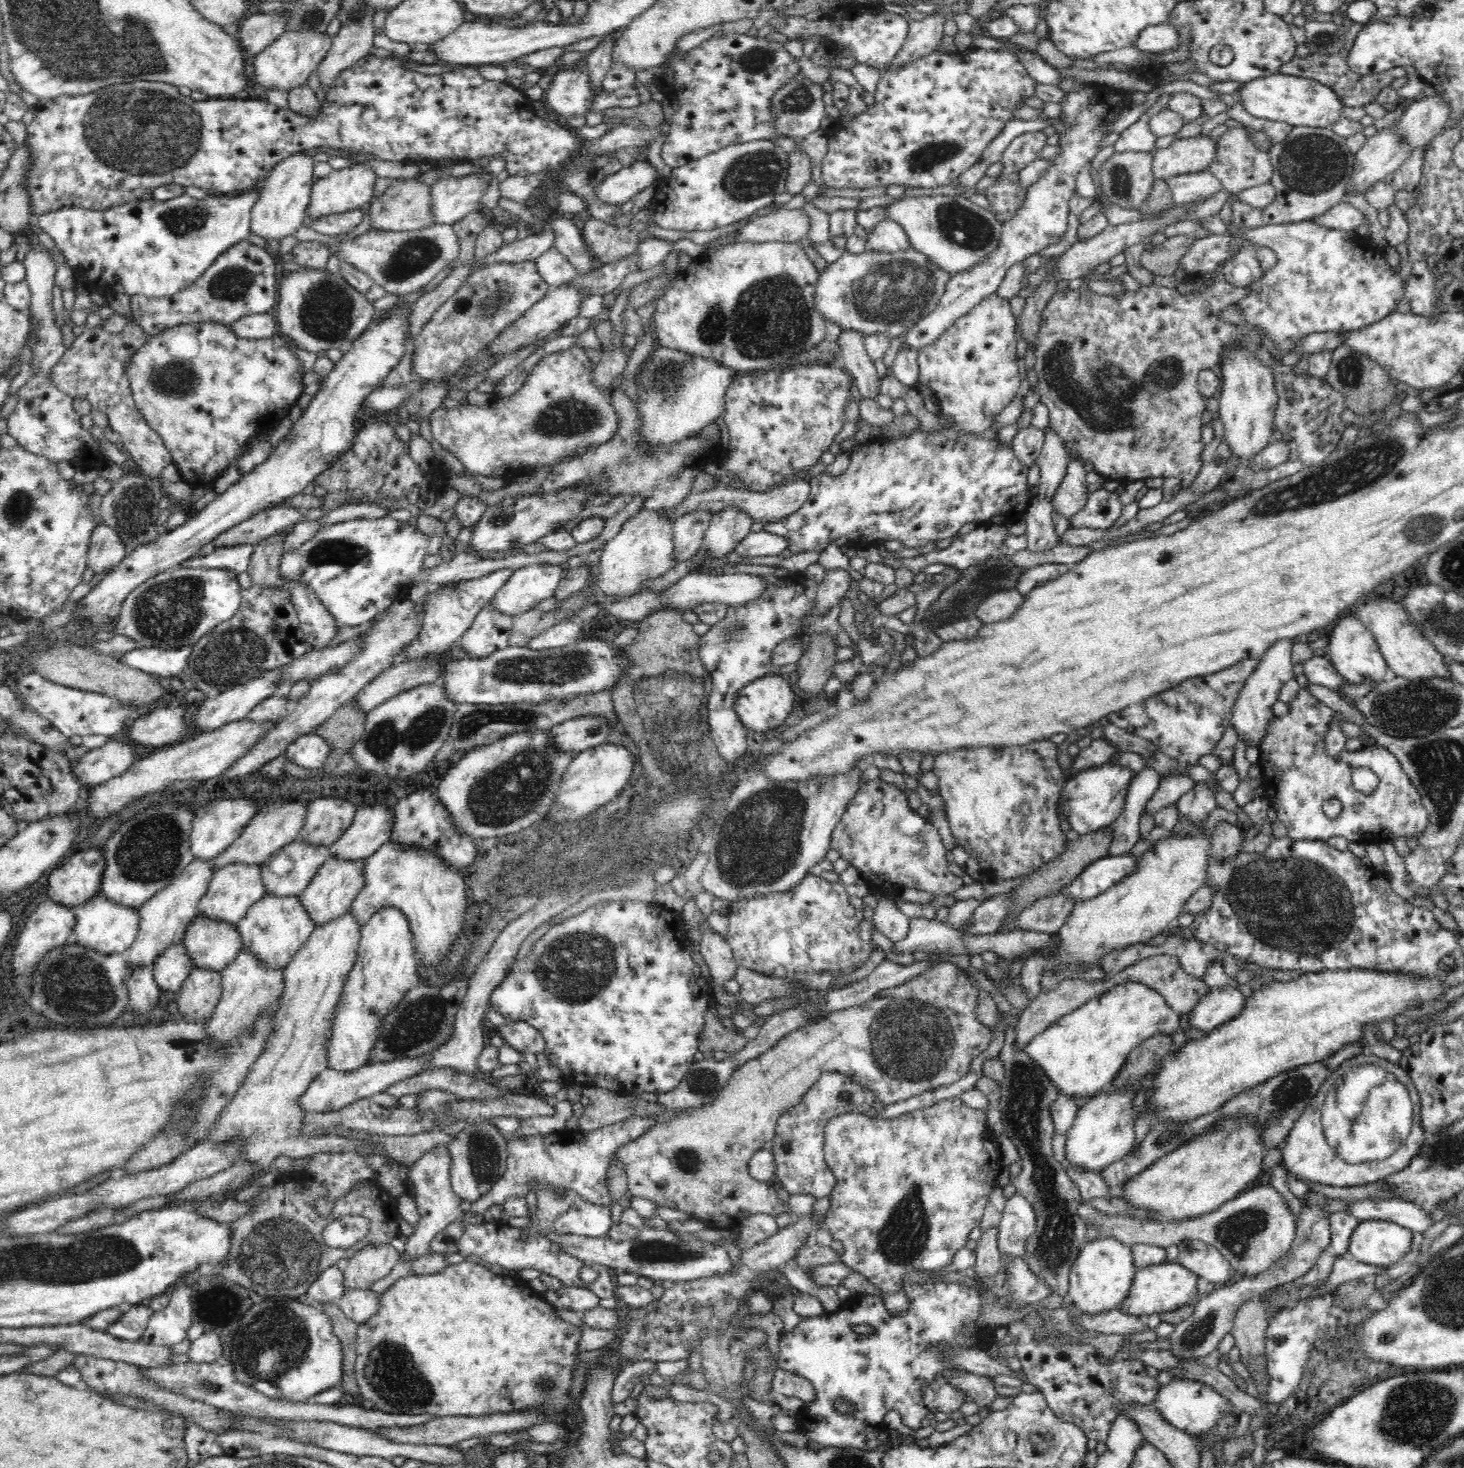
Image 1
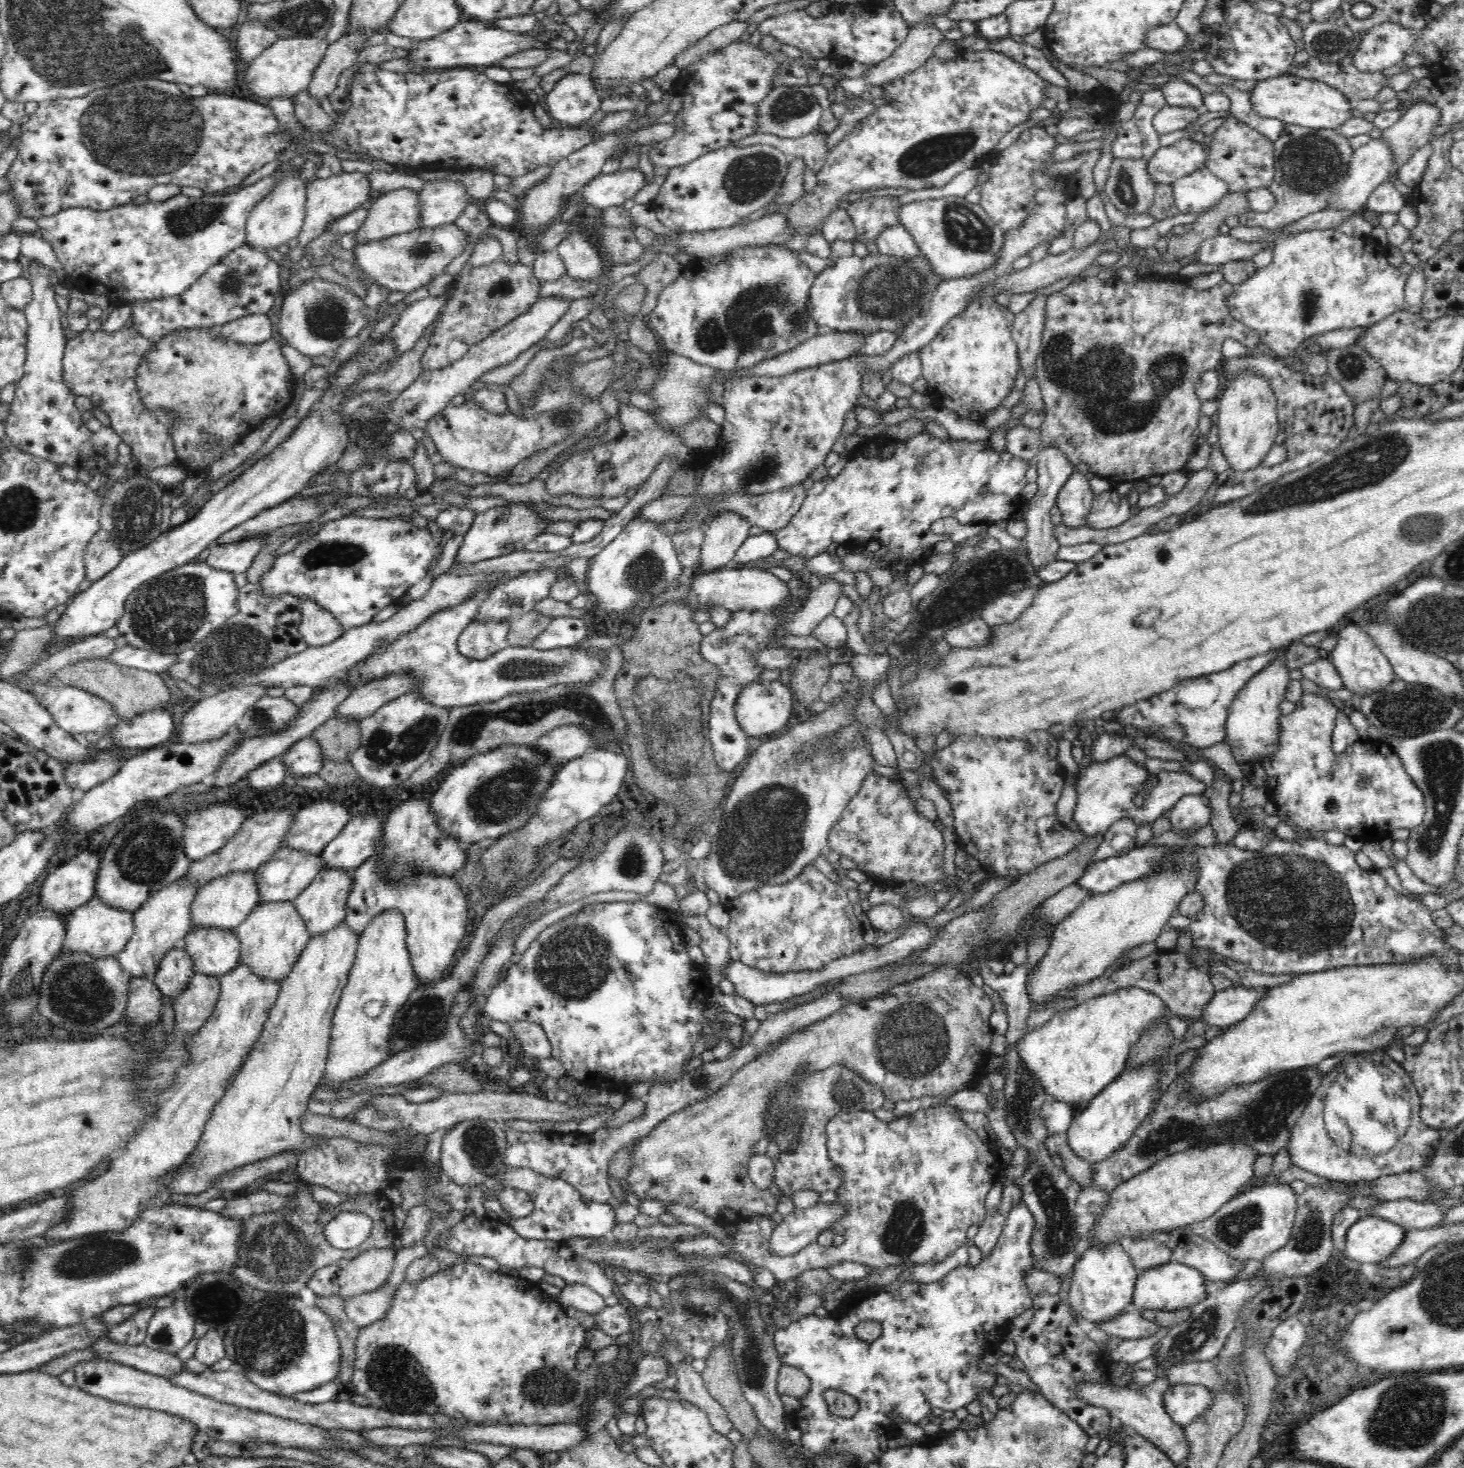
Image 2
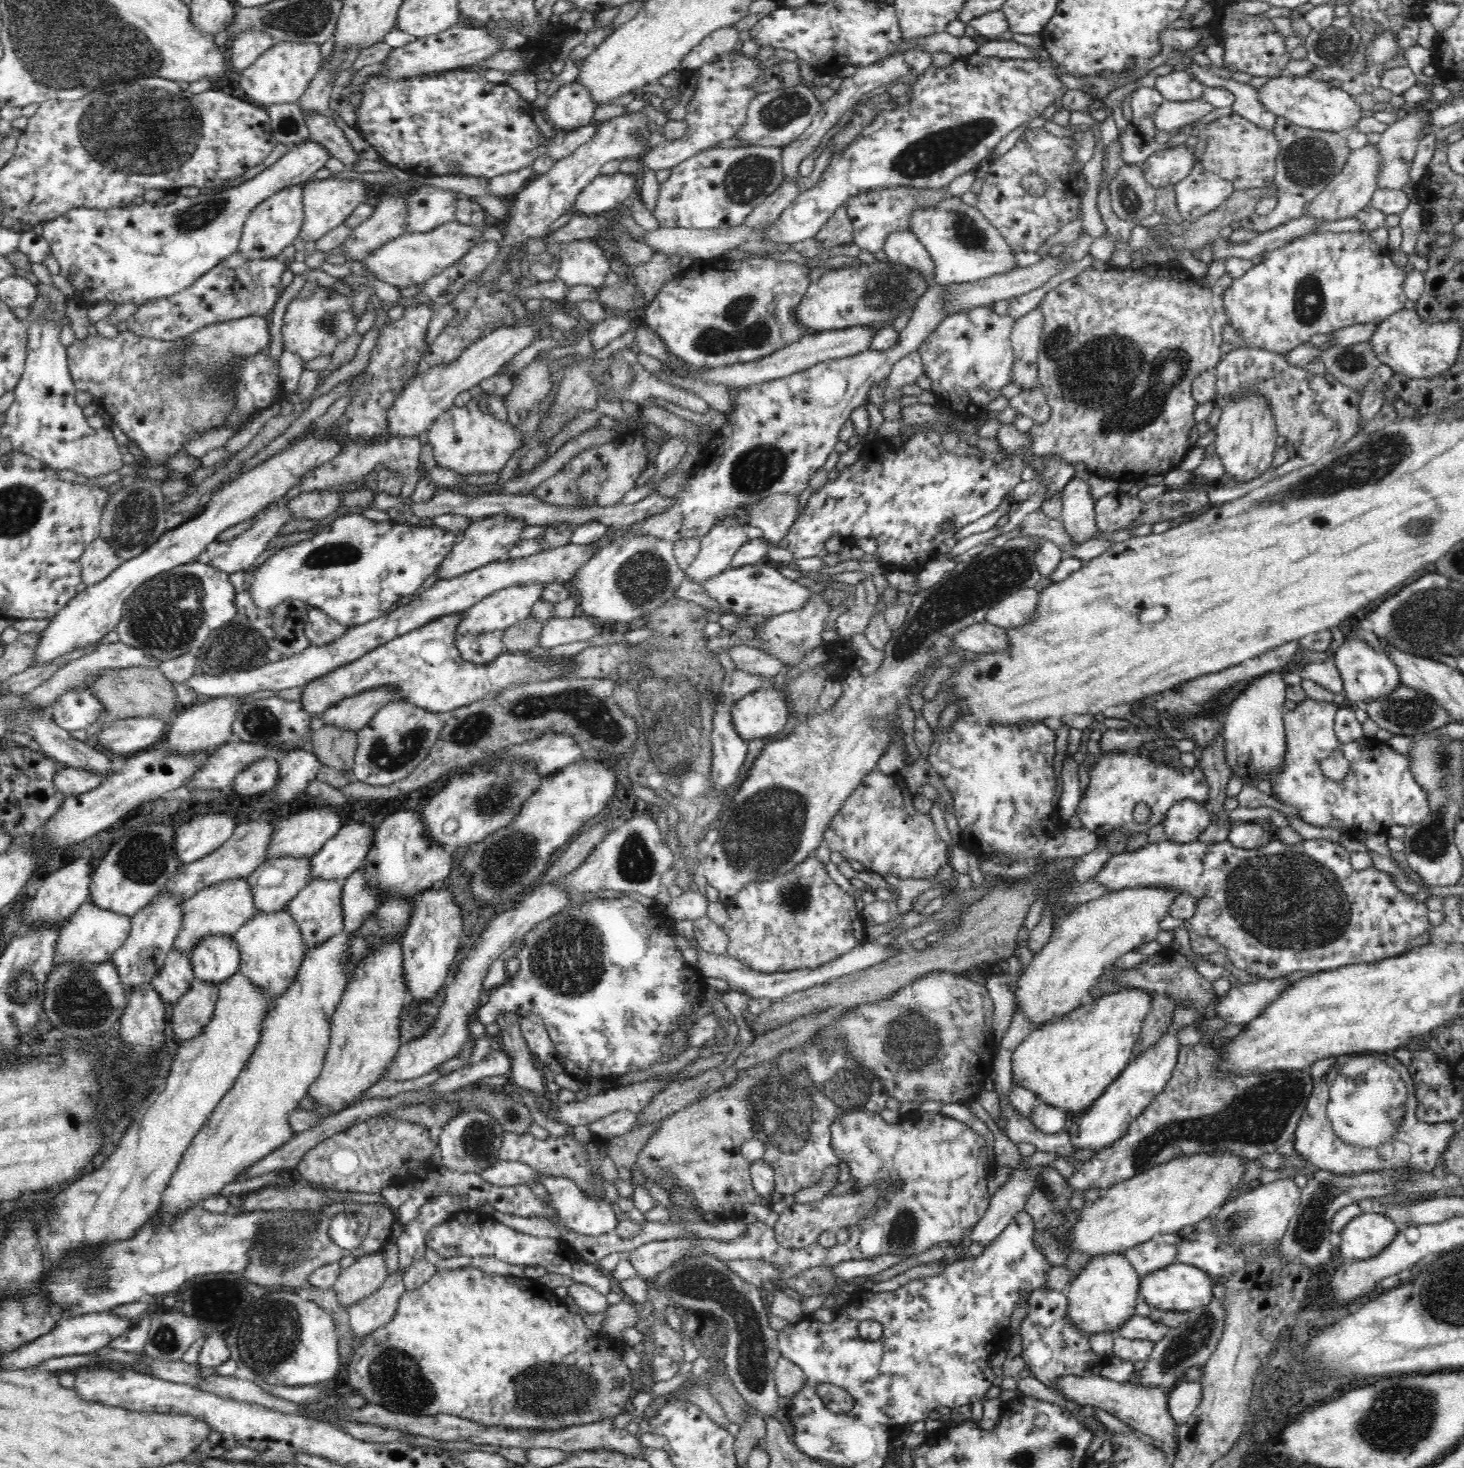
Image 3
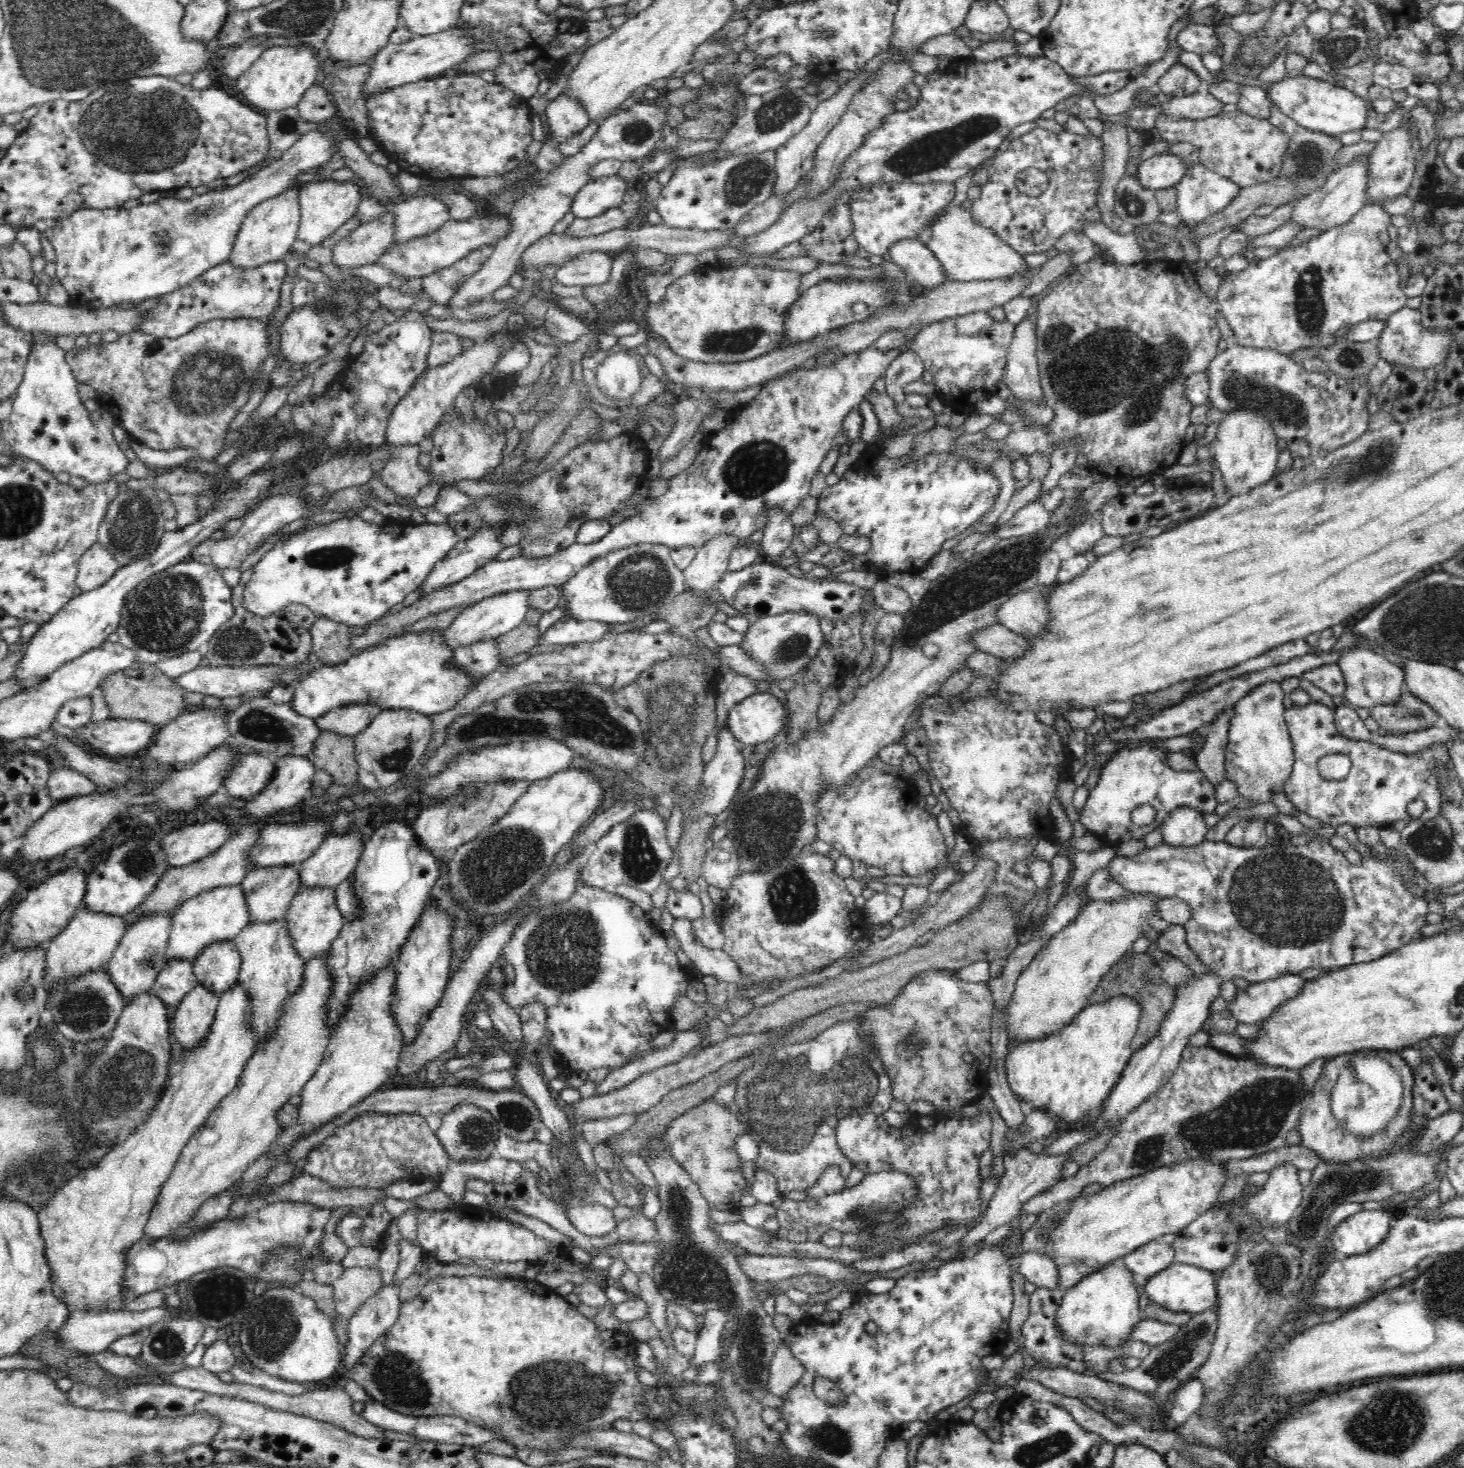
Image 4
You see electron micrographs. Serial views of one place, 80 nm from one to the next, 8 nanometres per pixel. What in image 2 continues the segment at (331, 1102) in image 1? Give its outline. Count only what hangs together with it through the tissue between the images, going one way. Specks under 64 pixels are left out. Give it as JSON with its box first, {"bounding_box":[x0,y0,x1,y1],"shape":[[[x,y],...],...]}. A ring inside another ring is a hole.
{"bounding_box":[311,980,484,1102],"shape":[[[474,980],[464,986],[464,990],[458,992],[458,996],[455,1008],[453,1009],[451,1018],[446,1022],[446,1030],[442,1032],[442,1036],[434,1042],[424,1042],[416,1048],[408,1048],[408,1050],[400,1050],[398,1054],[394,1054],[388,1057],[382,1064],[378,1064],[377,1067],[372,1068],[368,1074],[364,1076],[358,1076],[356,1080],[350,1081],[348,1088],[335,1089],[327,1086],[327,1084],[319,1084],[316,1089],[313,1090],[311,1098],[318,1102],[334,1102],[334,1100],[344,1100],[344,1098],[352,1098],[360,1092],[366,1092],[366,1090],[376,1090],[385,1087],[400,1085],[403,1083],[417,1082],[422,1076],[434,1072],[441,1064],[444,1063],[462,1063],[466,1058],[470,1058],[472,1054],[482,1052],[483,1045],[473,1046],[471,1040],[465,1036],[464,1031],[459,1027],[458,1021],[462,1020],[464,1012],[470,1008],[470,1006],[477,1006],[482,1009],[484,1001],[478,999],[472,999],[469,996],[469,990]]]}

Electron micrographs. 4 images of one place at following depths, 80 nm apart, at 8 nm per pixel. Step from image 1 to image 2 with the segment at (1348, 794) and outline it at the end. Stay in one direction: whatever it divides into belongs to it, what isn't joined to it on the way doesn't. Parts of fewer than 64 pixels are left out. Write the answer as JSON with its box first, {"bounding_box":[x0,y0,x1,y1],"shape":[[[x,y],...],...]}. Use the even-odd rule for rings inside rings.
{"bounding_box":[1262,692,1427,842],"shape":[[[1303,692],[1300,700],[1296,703],[1296,708],[1293,712],[1283,715],[1279,720],[1280,738],[1278,738],[1278,748],[1262,762],[1265,772],[1267,774],[1266,789],[1268,791],[1269,800],[1280,810],[1286,812],[1286,816],[1291,818],[1293,822],[1292,827],[1296,830],[1296,833],[1301,830],[1308,830],[1308,832],[1328,832],[1328,830],[1338,830],[1338,832],[1344,832],[1346,836],[1352,838],[1362,839],[1364,842],[1377,842],[1388,838],[1390,832],[1398,830],[1398,828],[1408,828],[1412,831],[1416,826],[1420,826],[1424,820],[1427,808],[1425,807],[1425,798],[1423,792],[1414,784],[1412,777],[1406,772],[1403,762],[1394,749],[1390,747],[1386,742],[1382,741],[1378,736],[1374,739],[1359,740],[1358,745],[1351,745],[1341,755],[1337,755],[1332,749],[1332,733],[1333,726],[1335,725],[1337,714],[1339,709],[1334,706],[1328,699],[1315,695],[1313,693]],[[1329,802],[1335,802],[1337,804],[1337,811],[1331,813],[1328,810],[1327,804]]]}

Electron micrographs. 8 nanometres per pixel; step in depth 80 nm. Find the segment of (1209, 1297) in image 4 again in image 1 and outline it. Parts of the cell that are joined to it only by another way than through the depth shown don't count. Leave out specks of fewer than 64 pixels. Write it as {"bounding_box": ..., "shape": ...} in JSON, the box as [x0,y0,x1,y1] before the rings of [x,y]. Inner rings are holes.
{"bounding_box":[1119,1262,1198,1318],"shape":[[[1164,1262],[1151,1264],[1137,1269],[1128,1296],[1119,1306],[1120,1312],[1140,1318],[1150,1314],[1178,1310],[1185,1304],[1192,1303],[1198,1296],[1196,1289],[1197,1274],[1179,1263]]]}

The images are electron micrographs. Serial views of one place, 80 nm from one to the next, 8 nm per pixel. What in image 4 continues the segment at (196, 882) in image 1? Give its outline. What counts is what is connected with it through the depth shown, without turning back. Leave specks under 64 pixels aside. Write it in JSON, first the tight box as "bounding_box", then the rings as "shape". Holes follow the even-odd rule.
{"bounding_box":[107,913,172,1005],"shape":[[[144,913],[136,919],[122,938],[107,965],[107,972],[118,992],[122,993],[126,1005],[134,1002],[140,993],[150,992],[158,974],[166,967],[166,950],[172,928],[172,915],[166,913]]]}

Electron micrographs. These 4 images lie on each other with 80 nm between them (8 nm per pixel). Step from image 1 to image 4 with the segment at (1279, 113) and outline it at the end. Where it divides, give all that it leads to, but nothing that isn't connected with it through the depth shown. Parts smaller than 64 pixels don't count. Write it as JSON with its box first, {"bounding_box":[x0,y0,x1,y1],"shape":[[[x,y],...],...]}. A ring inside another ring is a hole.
{"bounding_box":[1267,75,1372,137],"shape":[[[1304,75],[1286,76],[1280,82],[1273,82],[1267,90],[1267,97],[1272,104],[1277,104],[1284,115],[1300,126],[1335,137],[1362,130],[1372,114],[1370,105],[1361,96],[1356,96],[1345,87]]]}

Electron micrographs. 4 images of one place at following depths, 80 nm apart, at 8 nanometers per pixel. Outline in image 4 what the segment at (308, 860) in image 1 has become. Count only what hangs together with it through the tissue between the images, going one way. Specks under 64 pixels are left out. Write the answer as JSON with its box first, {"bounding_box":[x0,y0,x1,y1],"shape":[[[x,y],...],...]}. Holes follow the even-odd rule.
{"bounding_box":[241,865,301,923],"shape":[[[301,865],[283,867],[256,867],[243,878],[241,885],[246,895],[250,922],[269,923],[285,916],[291,900],[299,893]]]}

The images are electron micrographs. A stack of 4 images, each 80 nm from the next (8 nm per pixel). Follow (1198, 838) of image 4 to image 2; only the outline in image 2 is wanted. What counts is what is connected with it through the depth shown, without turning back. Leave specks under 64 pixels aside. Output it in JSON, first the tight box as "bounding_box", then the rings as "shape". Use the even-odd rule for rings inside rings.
{"bounding_box":[1167,793,1211,834],"shape":[[[1205,793],[1183,796],[1174,805],[1174,808],[1171,808],[1171,810],[1167,812],[1168,817],[1170,817],[1170,830],[1173,830],[1178,834],[1182,831],[1189,833],[1192,832],[1192,830],[1199,830],[1203,826],[1206,826],[1206,824],[1210,824],[1211,810],[1210,797],[1208,798]]]}

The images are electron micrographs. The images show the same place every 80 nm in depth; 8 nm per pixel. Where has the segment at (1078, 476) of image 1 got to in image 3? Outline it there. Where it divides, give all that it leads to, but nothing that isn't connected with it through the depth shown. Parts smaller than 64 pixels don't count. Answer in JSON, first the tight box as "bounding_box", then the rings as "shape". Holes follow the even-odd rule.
{"bounding_box":[1060,476,1100,545],"shape":[[[1074,476],[1061,492],[1063,510],[1060,520],[1073,545],[1096,539],[1100,530],[1096,525],[1095,501],[1090,493],[1089,482]]]}

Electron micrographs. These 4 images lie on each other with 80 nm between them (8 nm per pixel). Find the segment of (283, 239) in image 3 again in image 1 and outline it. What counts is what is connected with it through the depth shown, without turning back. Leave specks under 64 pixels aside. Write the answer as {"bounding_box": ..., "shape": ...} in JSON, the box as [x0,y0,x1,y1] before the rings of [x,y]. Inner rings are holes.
{"bounding_box":[250,151,316,240],"shape":[[[300,151],[286,157],[269,172],[264,186],[261,187],[258,200],[251,210],[250,232],[268,240],[282,240],[290,236],[303,225],[303,218],[310,202],[310,190],[316,181],[312,172],[314,160],[306,151]]]}

